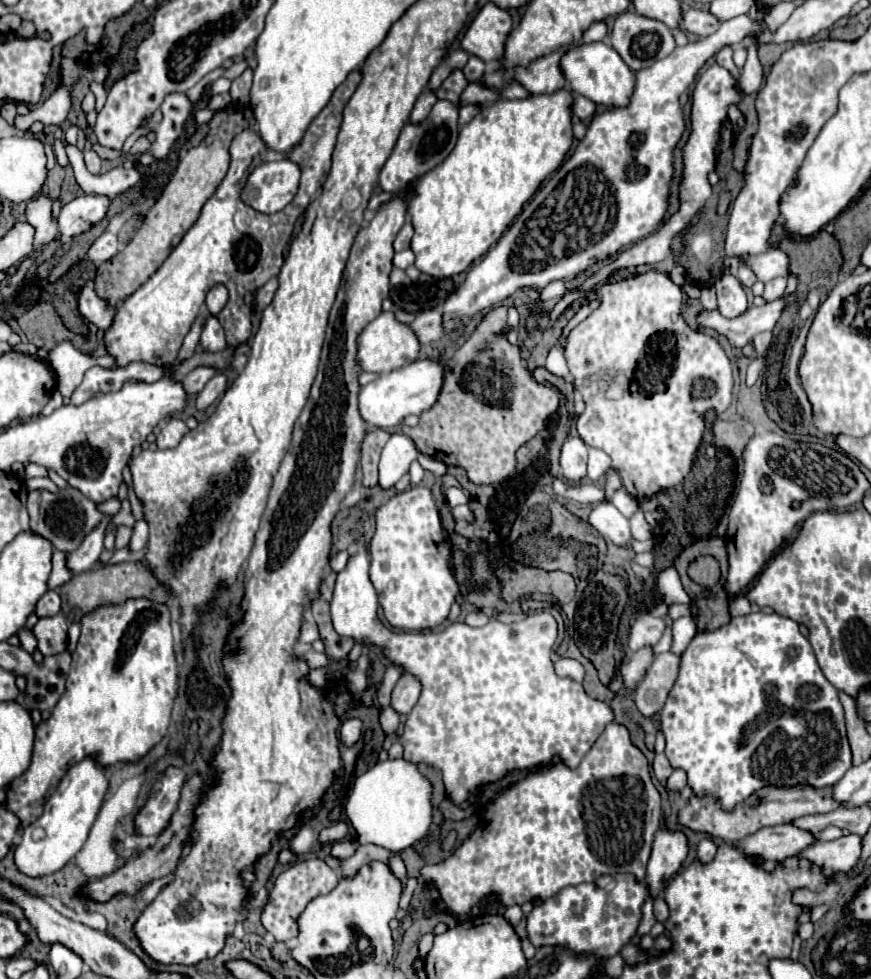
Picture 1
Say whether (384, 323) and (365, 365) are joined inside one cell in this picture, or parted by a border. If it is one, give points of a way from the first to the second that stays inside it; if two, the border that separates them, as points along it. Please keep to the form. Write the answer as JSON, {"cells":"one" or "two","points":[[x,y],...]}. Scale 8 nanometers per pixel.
{"cells":"one","points":[[373,344]]}

